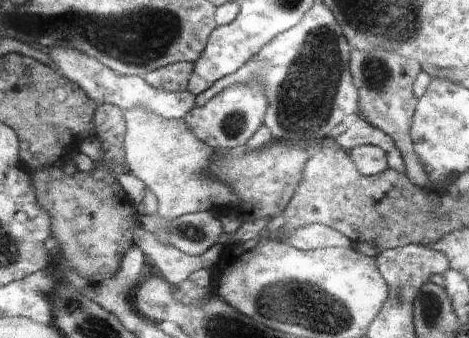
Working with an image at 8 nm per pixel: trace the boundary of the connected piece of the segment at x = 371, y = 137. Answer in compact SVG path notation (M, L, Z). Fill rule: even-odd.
M359 118L344 133L335 138L335 141L338 143L338 146L347 153L353 148L359 147L360 144L380 146L387 155L389 168L407 176L407 170L404 168L404 160L402 160L402 156L400 156L400 150L398 150L396 144L394 144L394 140L388 138L388 134L384 134L382 130L374 128L372 124L366 124L364 119Z

